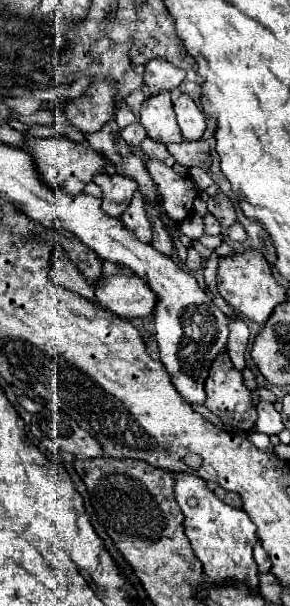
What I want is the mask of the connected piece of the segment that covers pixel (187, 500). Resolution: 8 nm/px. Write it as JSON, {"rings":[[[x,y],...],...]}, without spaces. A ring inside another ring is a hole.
{"rings":[[[177,474],[175,498],[185,514],[185,534],[191,540],[195,556],[201,560],[205,576],[211,582],[223,584],[225,580],[235,580],[247,584],[249,590],[257,590],[259,572],[253,560],[253,546],[257,544],[257,526],[241,508],[233,508],[219,500],[209,488],[207,482],[191,476]]]}

